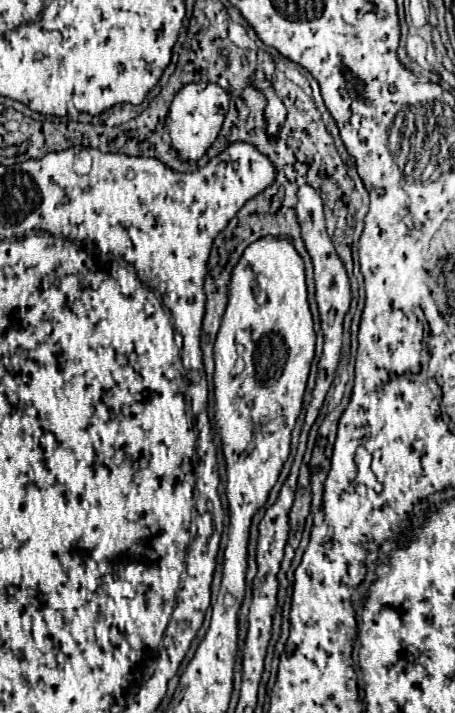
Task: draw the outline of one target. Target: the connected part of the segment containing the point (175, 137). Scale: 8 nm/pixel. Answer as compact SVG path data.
M208 81L188 83L178 91L178 95L170 105L166 125L170 131L172 147L180 153L184 161L198 161L206 153L206 149L214 143L214 139L220 133L224 115L228 111L228 101L230 101L230 95L220 85L214 85Z

